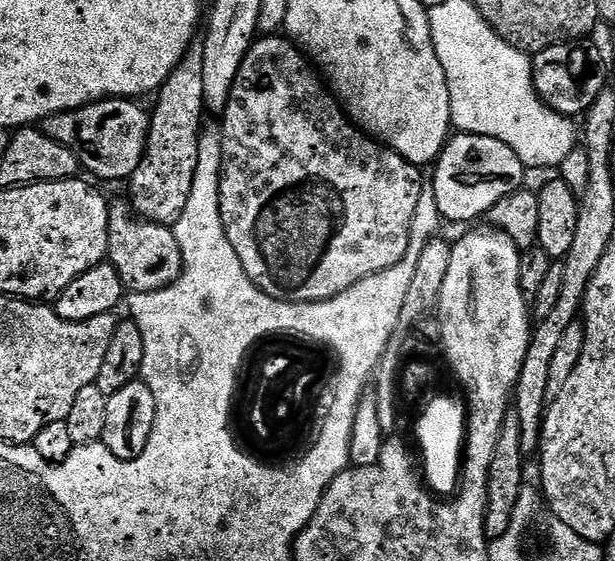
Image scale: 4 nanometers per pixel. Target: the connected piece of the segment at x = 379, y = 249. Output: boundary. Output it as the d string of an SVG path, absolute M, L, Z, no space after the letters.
M260 36L253 41L252 47L248 50L248 55L244 57L242 64L238 68L238 76L232 85L230 100L224 109L222 121L224 121L224 130L221 129L219 131L220 143L222 144L222 164L220 165L220 211L222 212L222 224L230 244L234 248L234 252L238 252L238 260L242 260L242 268L246 272L246 276L250 276L252 283L262 292L266 292L266 296L277 298L283 302L324 302L327 298L333 298L342 292L346 292L354 284L358 284L362 280L366 280L370 276L374 276L378 272L398 264L406 256L406 248L410 244L414 212L418 208L418 200L422 189L422 181L420 182L421 167L413 166L401 154L394 153L387 146L377 142L375 138L365 134L363 130L353 125L348 115L344 113L340 103L330 93L329 87L322 81L321 75L314 69L313 63L287 37Z

